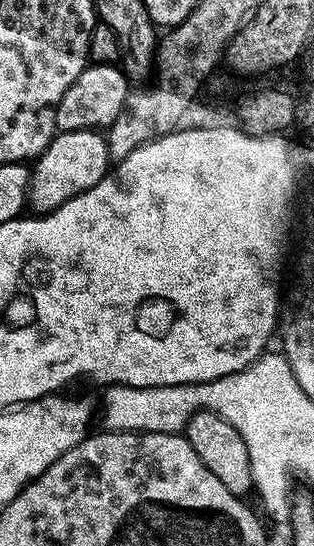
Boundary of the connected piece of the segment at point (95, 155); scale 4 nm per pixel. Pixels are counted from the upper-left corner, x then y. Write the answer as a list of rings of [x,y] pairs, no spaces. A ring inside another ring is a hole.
[[[62,131],[53,136],[47,149],[38,155],[31,167],[29,176],[28,206],[34,212],[44,213],[59,209],[71,197],[99,185],[99,181],[111,170],[109,140],[91,141],[77,139],[77,131]]]

